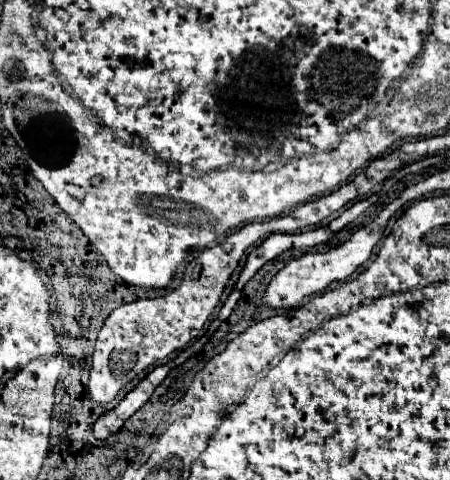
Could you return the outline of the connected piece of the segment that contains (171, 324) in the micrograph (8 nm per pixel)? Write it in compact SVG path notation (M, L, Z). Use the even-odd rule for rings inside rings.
M348 182L340 190L318 198L316 202L308 202L300 206L294 214L280 216L274 220L266 222L250 222L238 232L230 234L224 238L224 242L216 244L214 248L208 248L200 254L200 276L194 280L194 286L184 286L180 284L176 290L172 290L166 296L152 298L152 300L134 300L130 304L124 304L116 308L104 322L98 338L96 338L96 348L94 348L94 362L90 370L90 380L88 380L88 396L98 402L98 404L108 404L110 400L116 398L120 388L126 386L126 382L132 382L138 374L142 374L146 368L150 368L156 360L152 356L170 356L174 350L184 348L204 326L204 322L210 318L214 312L220 294L236 270L240 258L246 254L250 246L254 246L260 238L270 236L272 232L290 232L298 228L306 228L310 224L322 222L326 216L332 212L340 210L342 206L350 204L362 196L358 192L358 186L354 182Z

